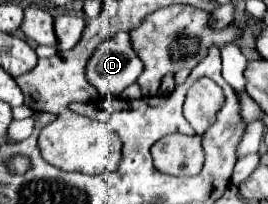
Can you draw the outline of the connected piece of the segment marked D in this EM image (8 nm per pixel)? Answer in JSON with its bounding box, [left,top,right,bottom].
[87,33,143,95]

